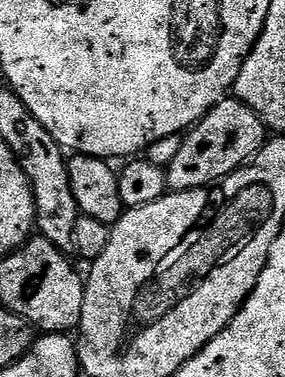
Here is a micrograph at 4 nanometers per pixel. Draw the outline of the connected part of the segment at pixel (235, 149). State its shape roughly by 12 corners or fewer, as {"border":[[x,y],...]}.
{"border":[[225,99],[166,165],[172,191],[229,177],[262,148],[264,120]]}

